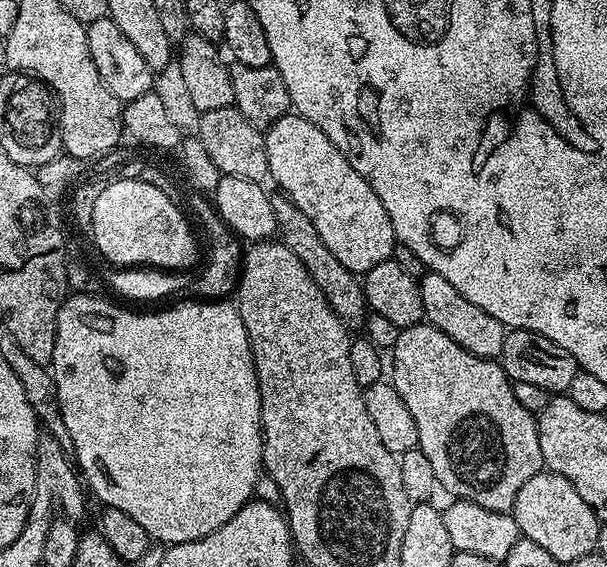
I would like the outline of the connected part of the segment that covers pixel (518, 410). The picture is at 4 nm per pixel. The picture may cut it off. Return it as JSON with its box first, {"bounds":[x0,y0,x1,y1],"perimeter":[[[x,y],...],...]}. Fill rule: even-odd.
{"bounds":[390,326,545,512],"perimeter":[[[406,326],[390,351],[390,381],[394,388],[398,388],[398,396],[402,396],[406,408],[410,408],[414,424],[418,424],[418,448],[426,452],[426,460],[430,460],[434,468],[437,483],[443,489],[445,486],[453,499],[508,512],[514,500],[518,500],[522,484],[545,469],[542,447],[538,444],[537,415],[518,404],[514,385],[499,361],[466,352],[462,344],[454,344],[454,340],[437,326]]]}

